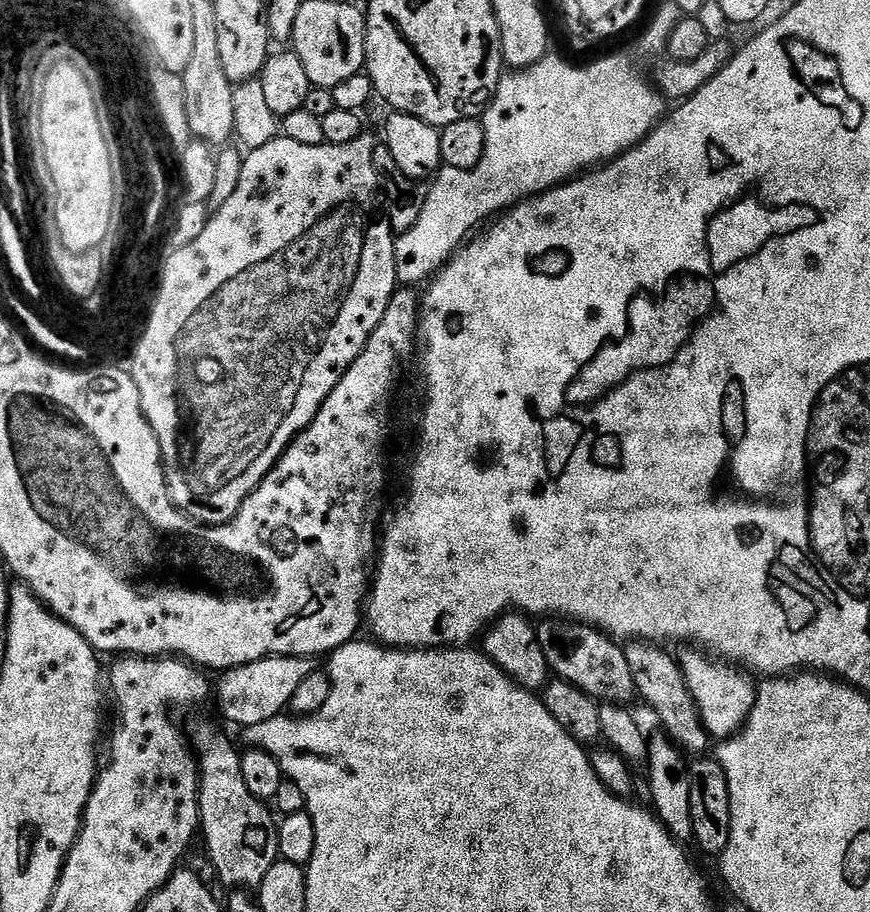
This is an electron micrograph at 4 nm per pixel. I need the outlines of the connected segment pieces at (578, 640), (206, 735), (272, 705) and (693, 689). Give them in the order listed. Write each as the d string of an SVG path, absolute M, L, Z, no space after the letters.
M544 618L539 621L536 628L538 642L542 642L542 650L546 654L546 662L549 669L559 679L569 680L574 686L578 686L585 694L597 702L605 704L631 705L637 699L634 677L630 675L630 665L626 663L626 654L623 647L613 637L603 633L591 624L579 622L565 622L560 618Z
M200 720L190 732L190 743L200 766L200 827L208 856L220 880L232 890L259 889L262 878L280 856L278 820L265 801L254 798L242 778L241 753L232 740L208 720Z
M263 656L258 662L246 662L219 673L220 681L214 684L216 708L240 730L258 726L270 718L281 715L291 705L298 682L310 678L318 671L315 656Z
M684 651L688 652L679 653L678 656L680 669L709 737L716 739L717 736L717 741L723 742L735 736L748 721L748 715L756 701L757 681L743 667L713 658L707 651Z

